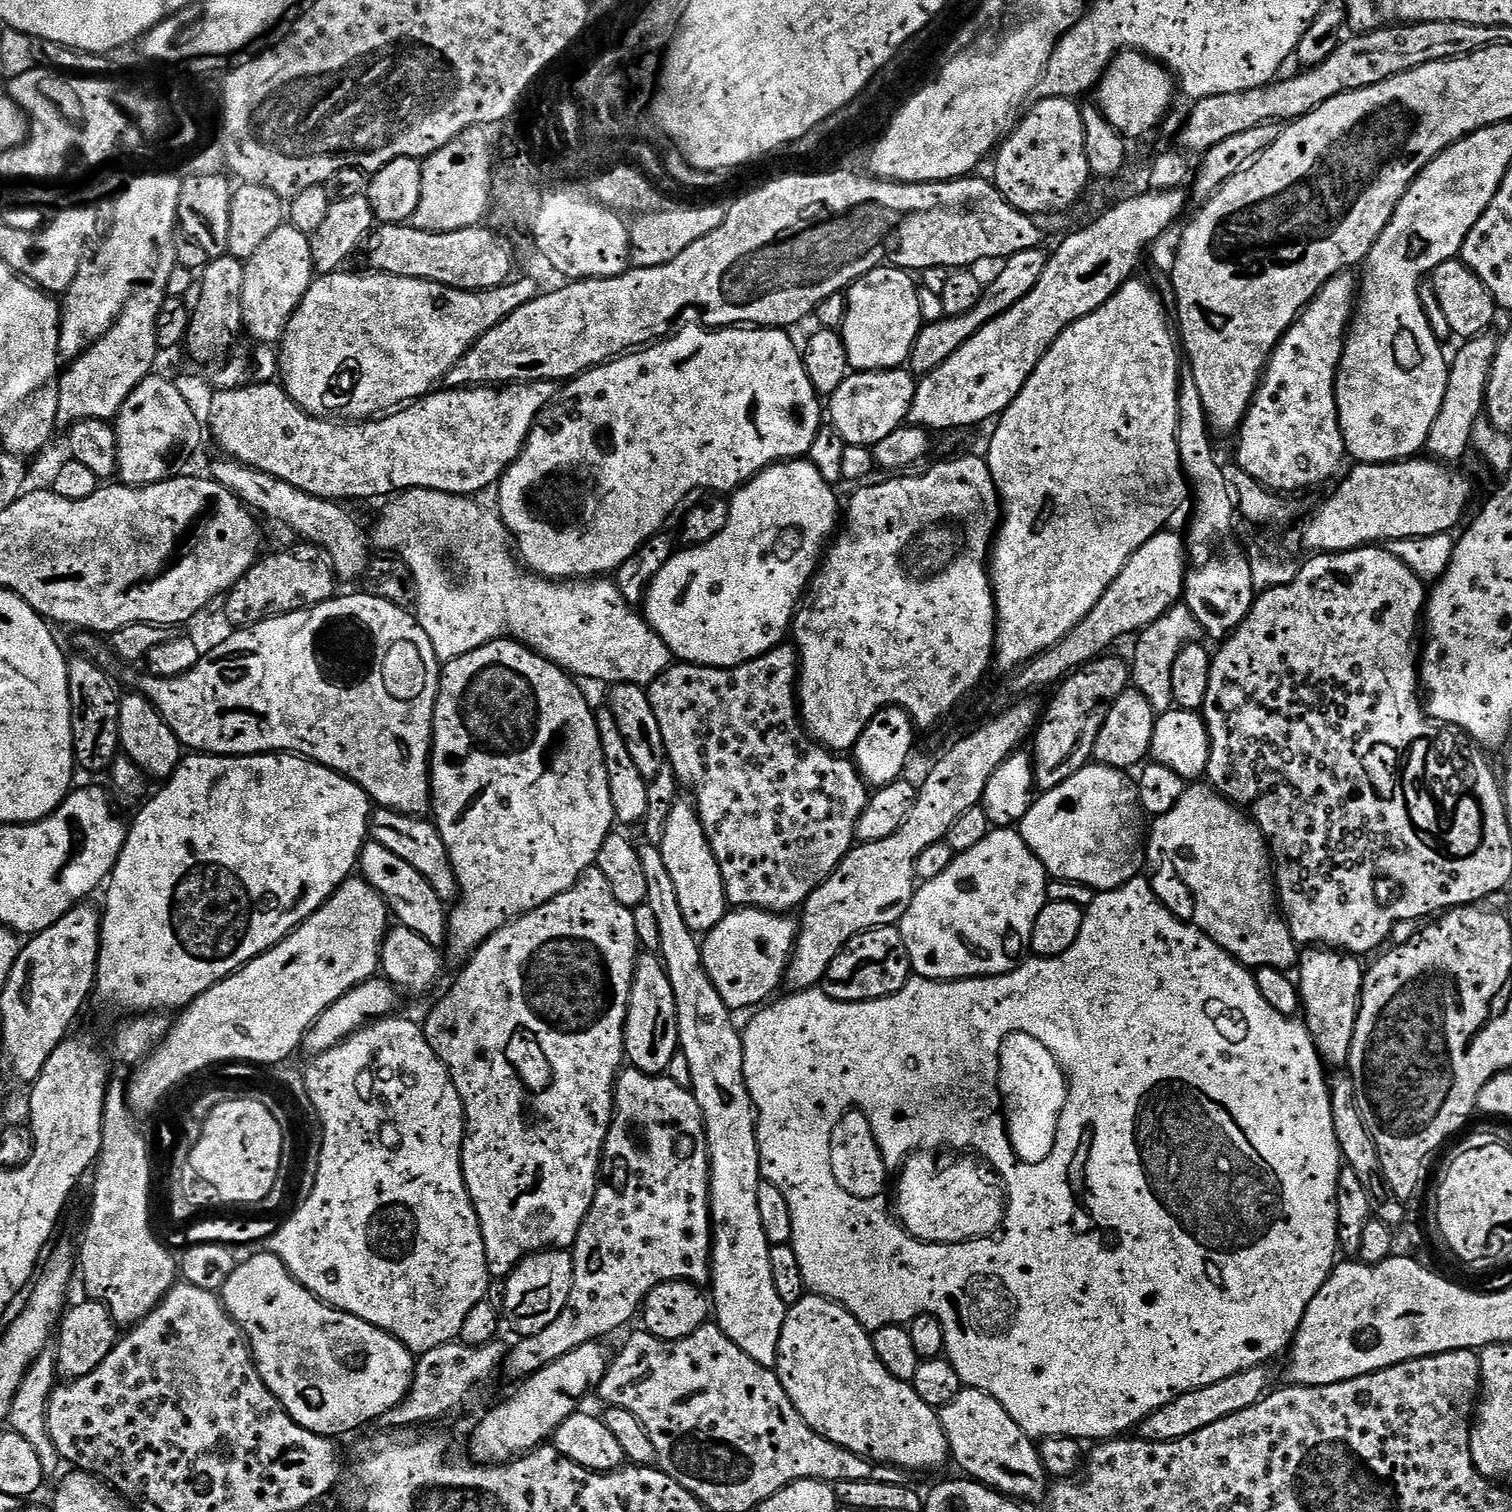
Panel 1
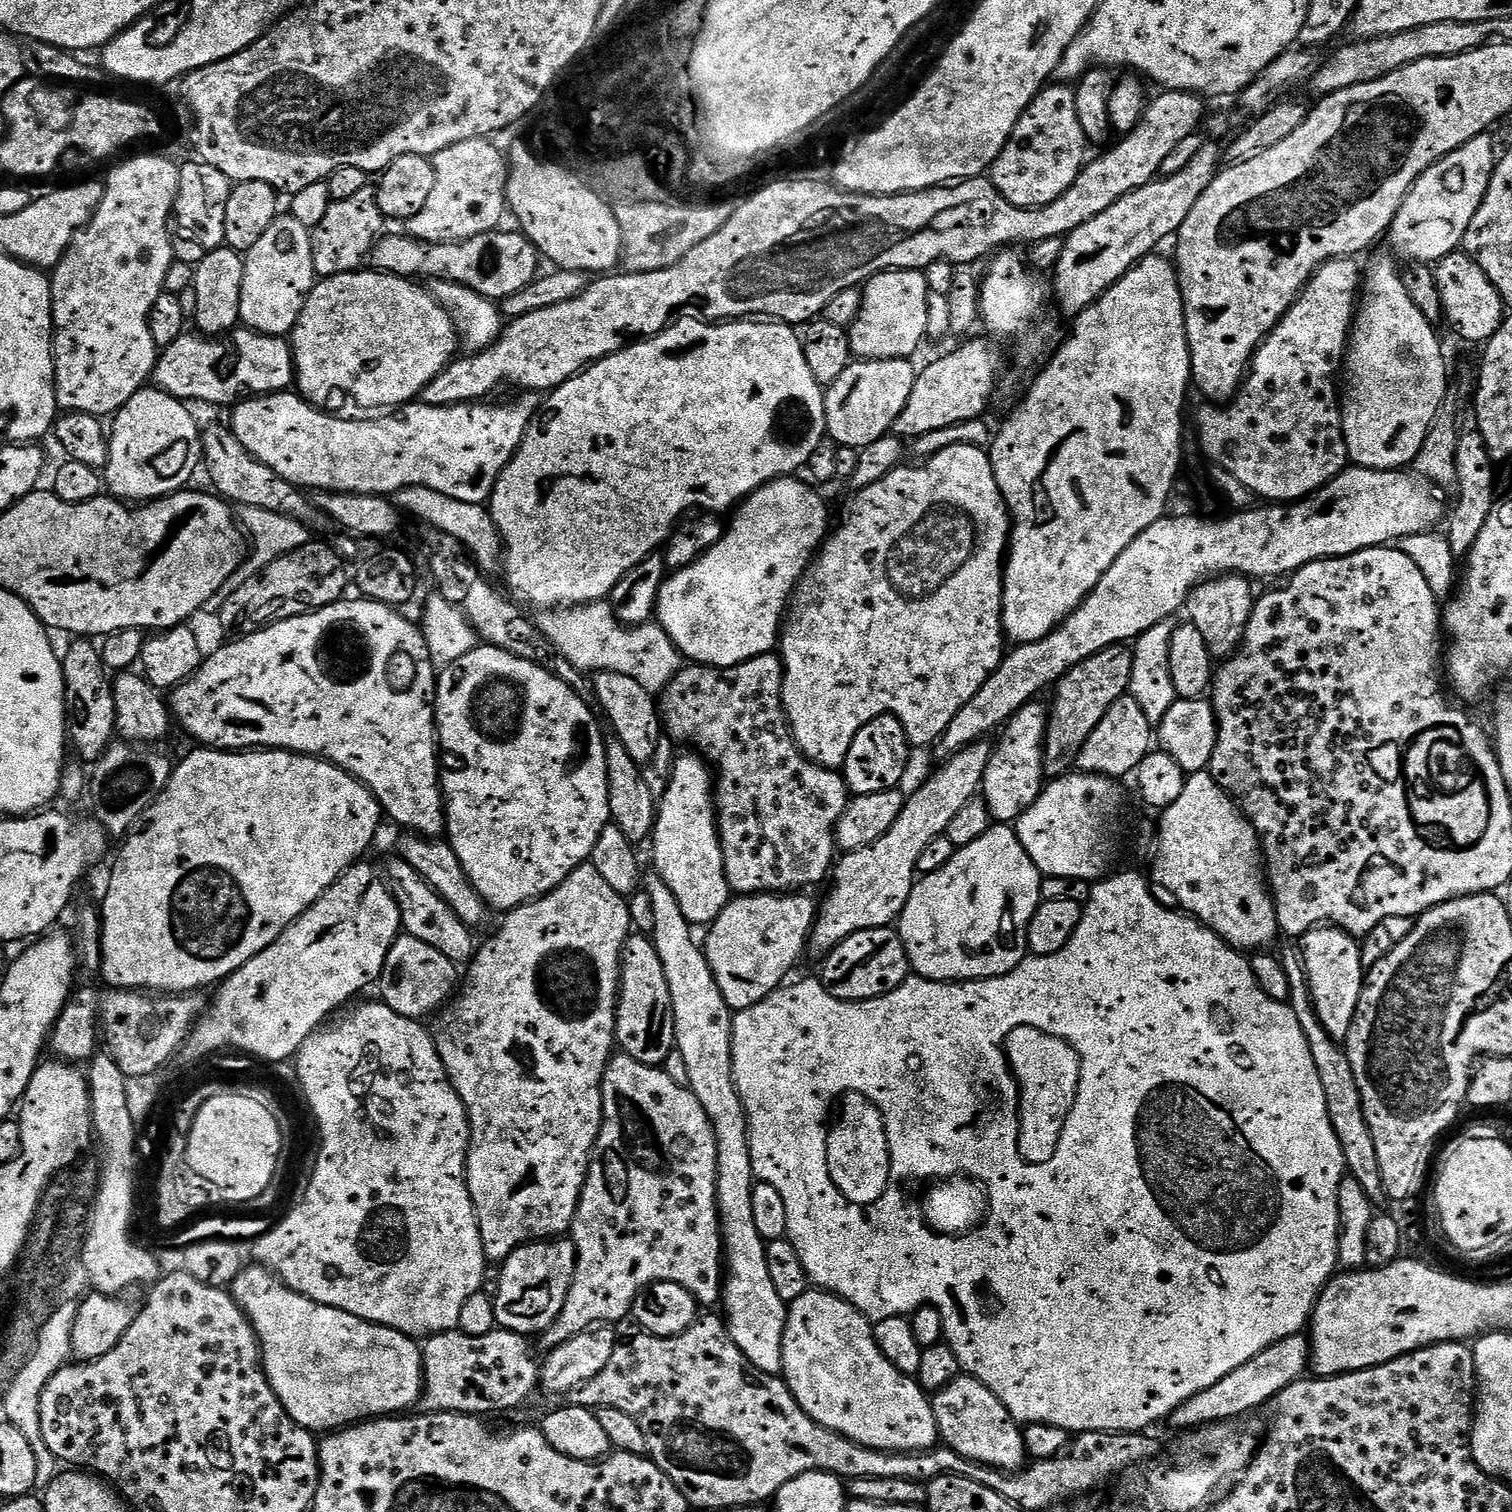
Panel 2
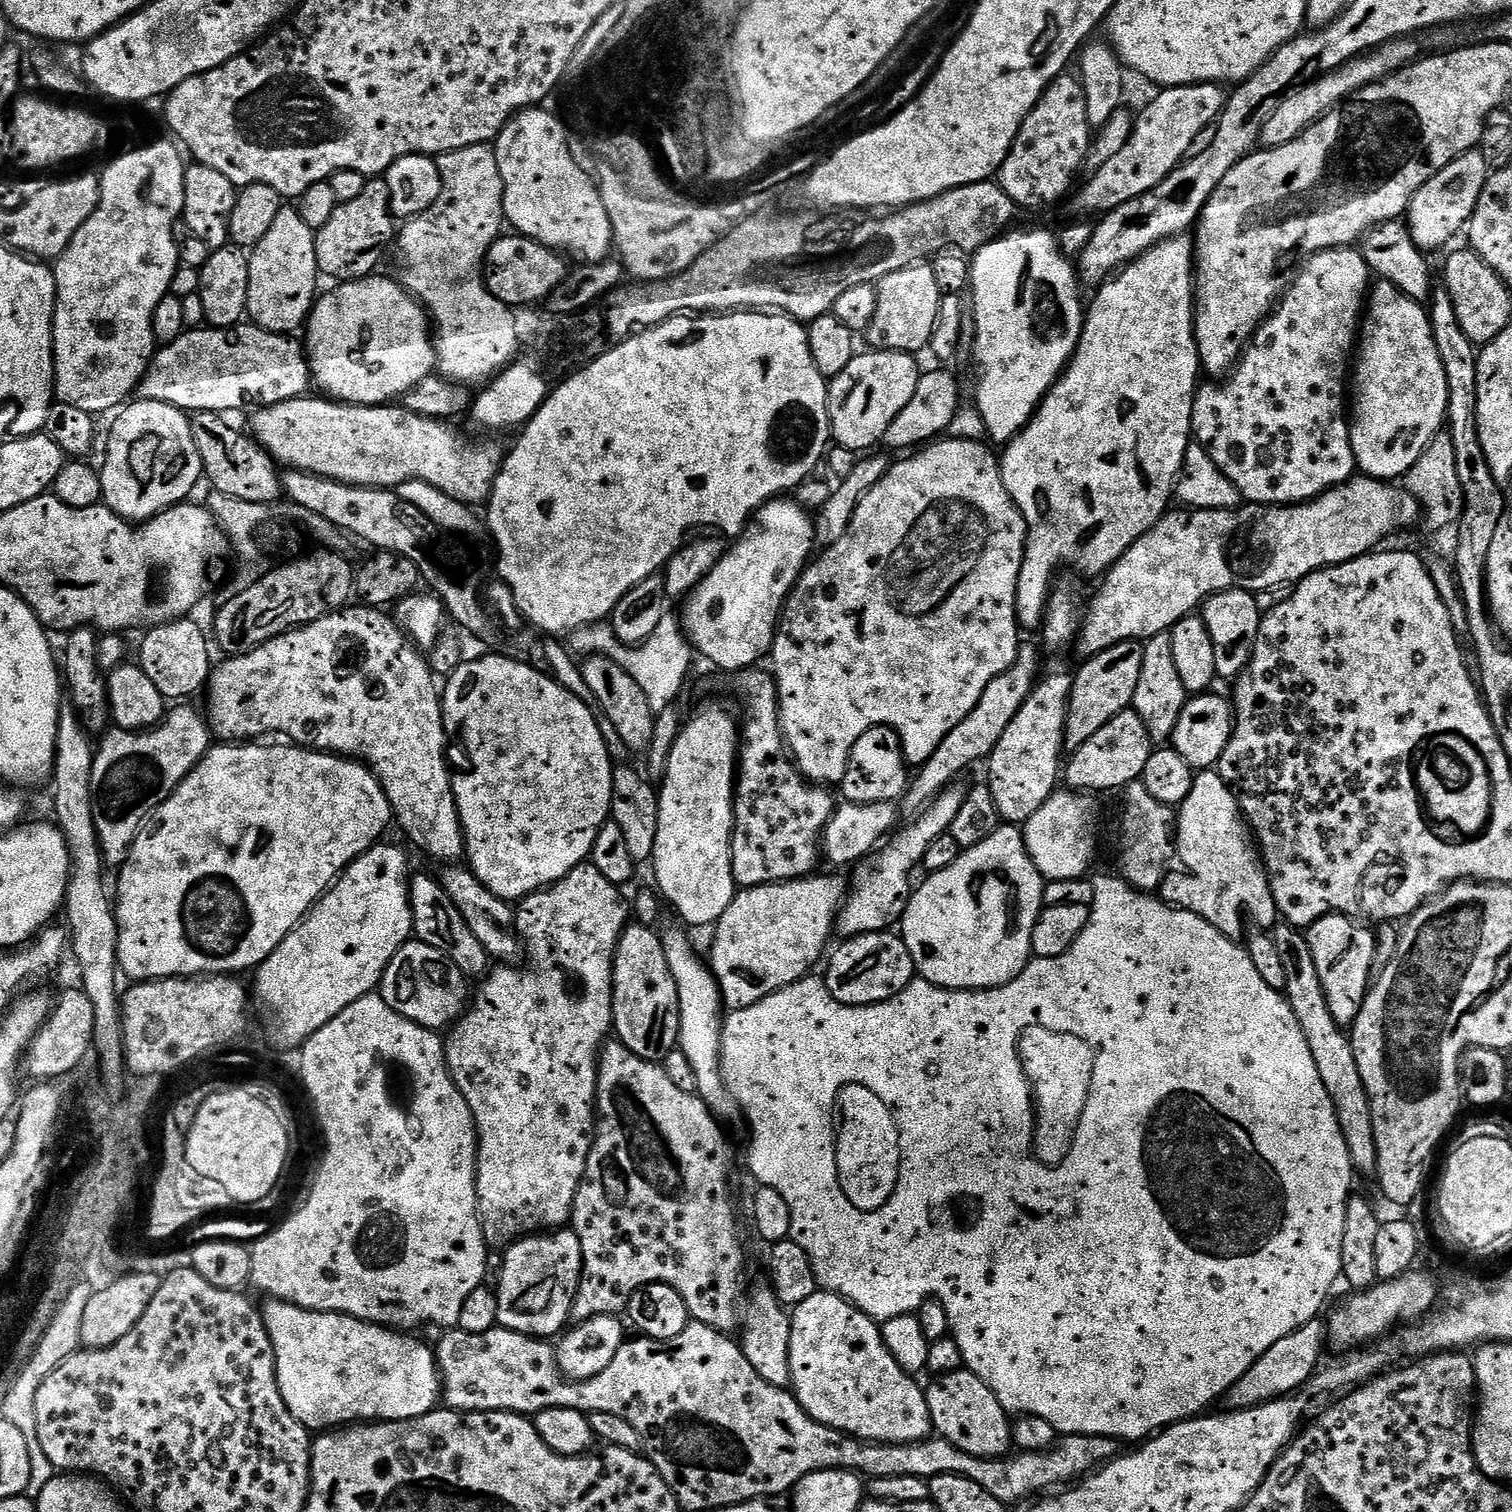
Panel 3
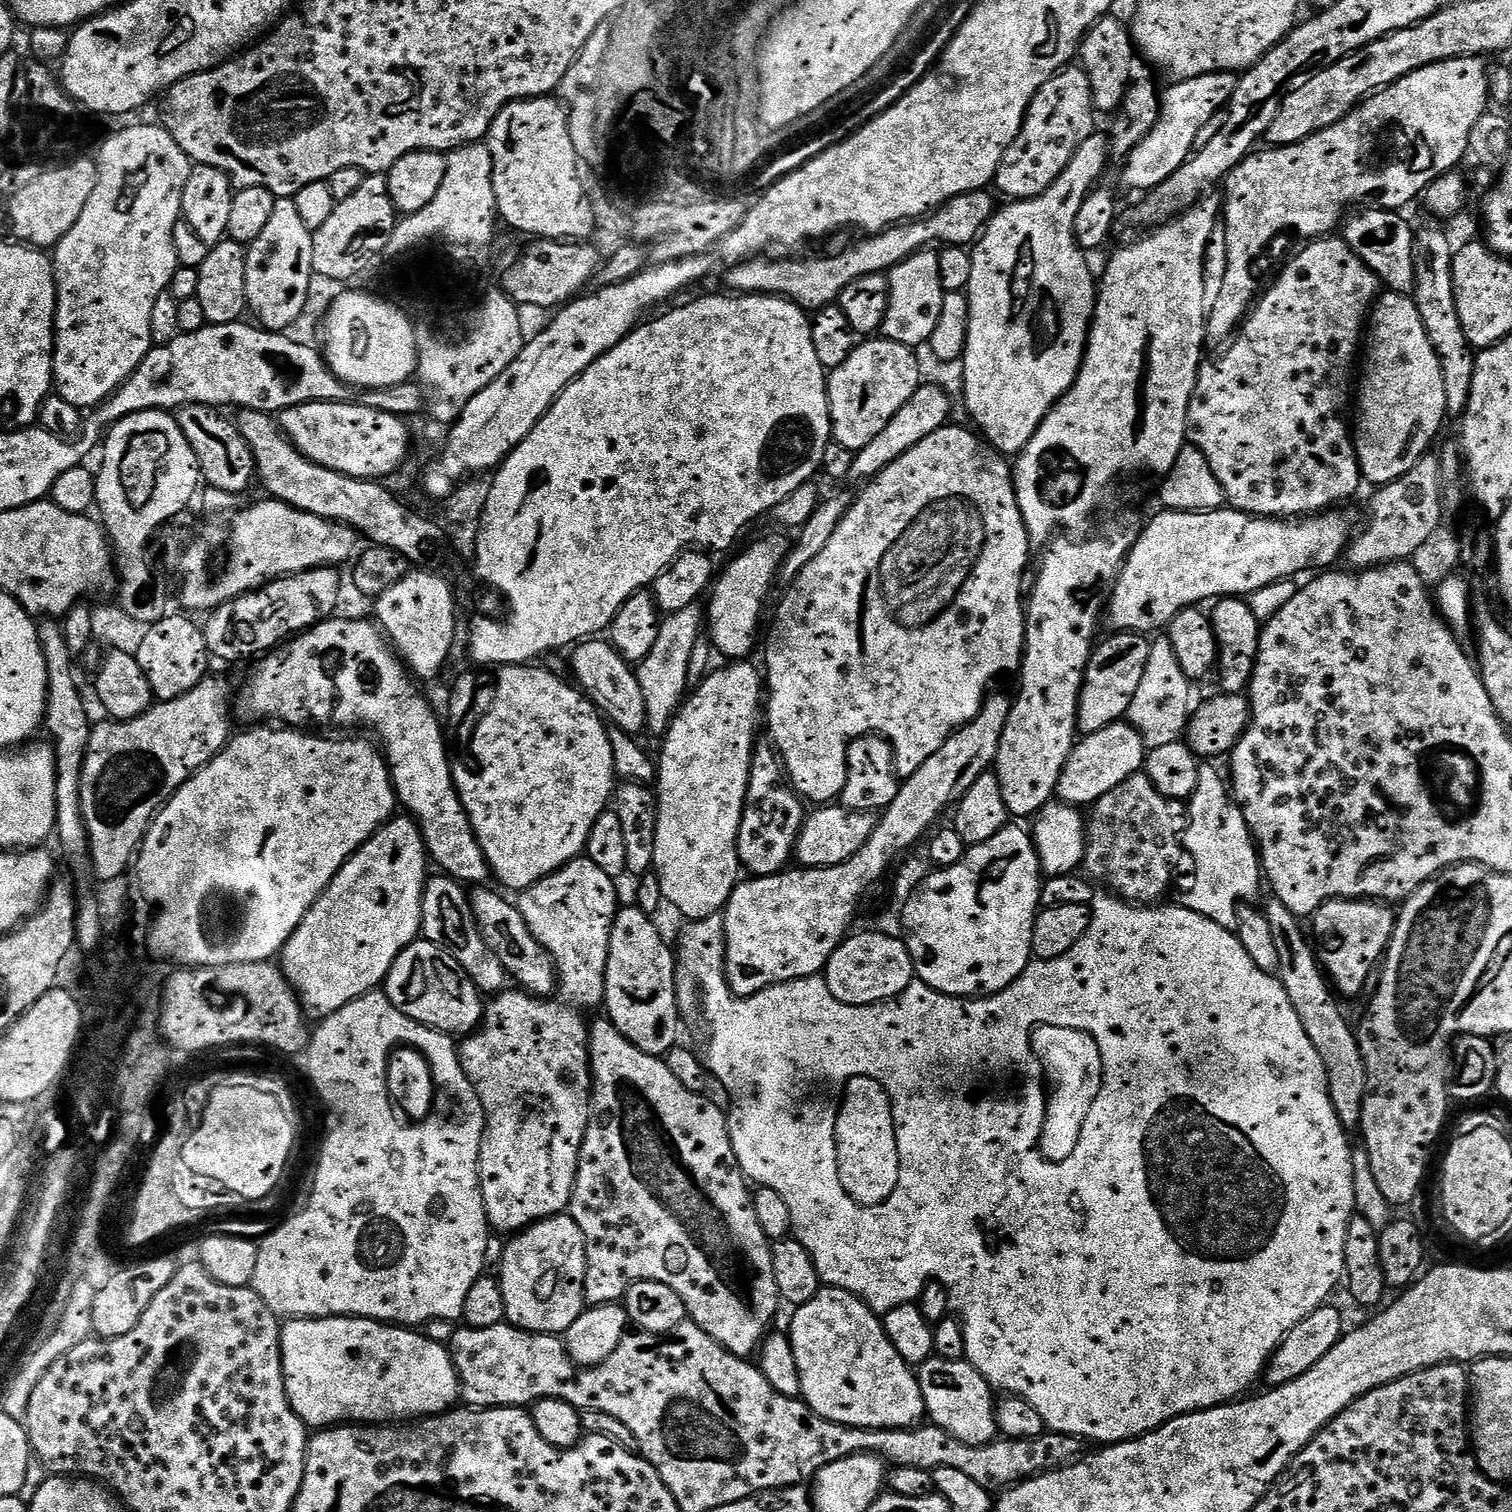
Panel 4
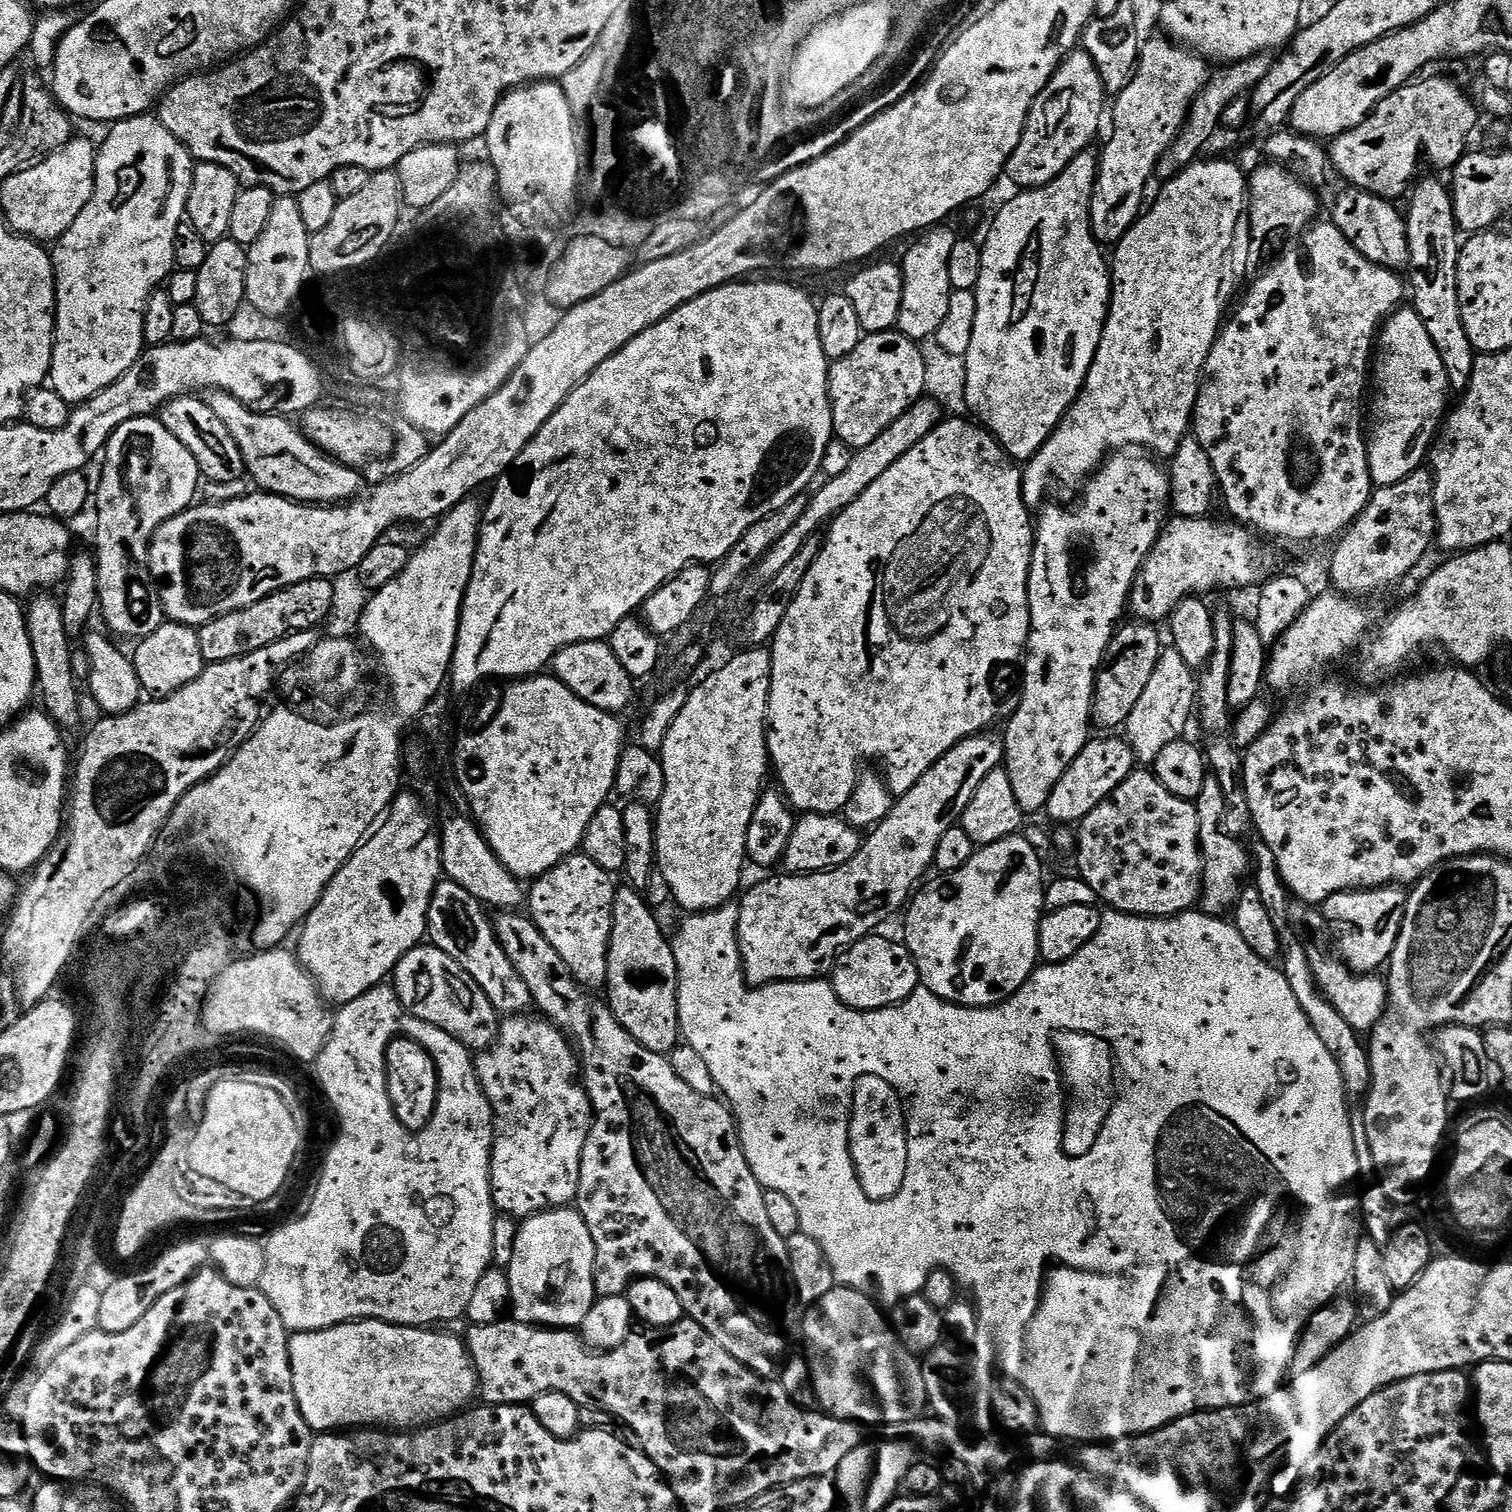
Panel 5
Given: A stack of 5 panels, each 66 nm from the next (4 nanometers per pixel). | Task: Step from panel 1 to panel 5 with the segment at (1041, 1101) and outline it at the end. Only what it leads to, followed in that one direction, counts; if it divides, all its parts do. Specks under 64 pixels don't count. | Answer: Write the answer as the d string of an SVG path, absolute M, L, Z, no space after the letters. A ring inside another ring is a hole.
M1058 1032L1054 1036L1054 1047L1063 1083L1070 1093L1064 1118L1064 1152L1068 1156L1085 1156L1090 1154L1114 1103L1112 1045L1102 1036L1089 1032Z

